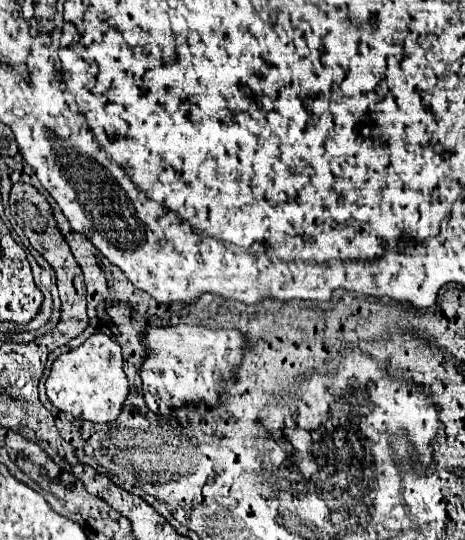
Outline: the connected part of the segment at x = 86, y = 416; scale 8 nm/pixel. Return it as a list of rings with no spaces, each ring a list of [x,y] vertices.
[[[91,334],[77,350],[57,356],[47,378],[47,398],[53,398],[51,404],[75,420],[113,422],[121,414],[127,394],[129,380],[123,372],[121,346],[105,334]]]

